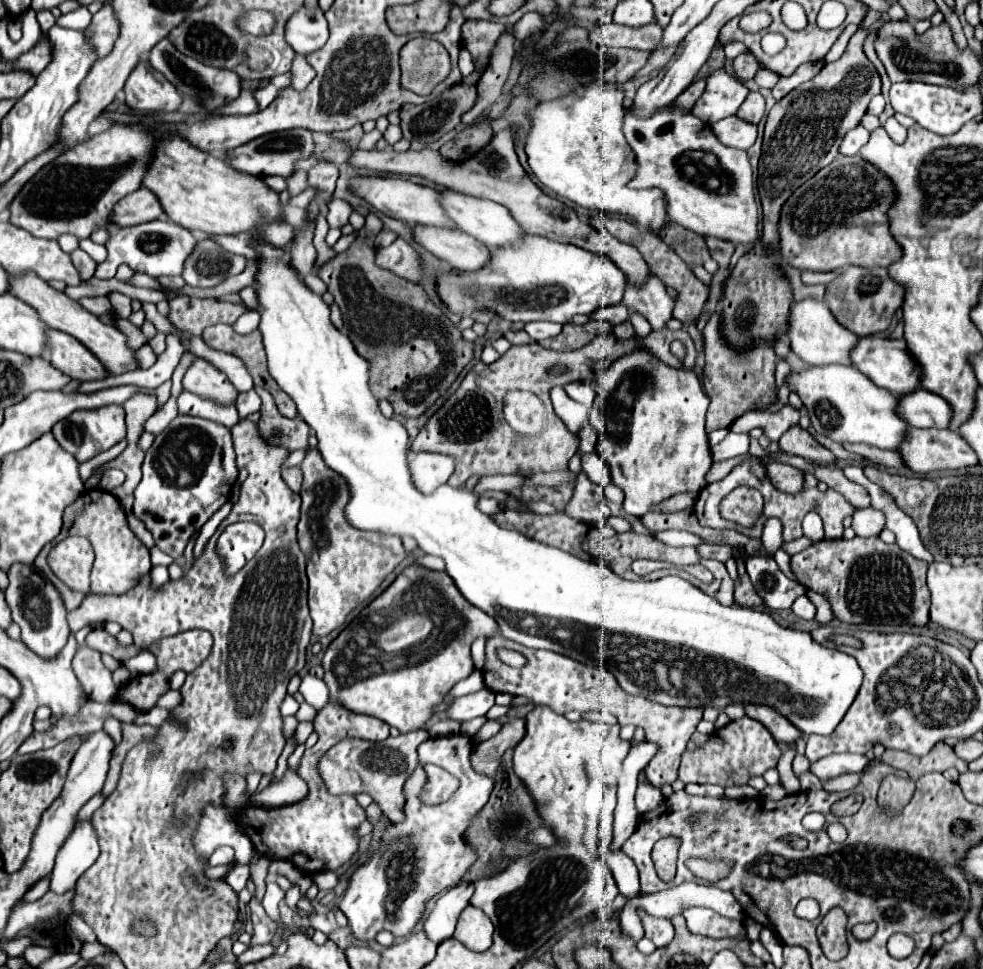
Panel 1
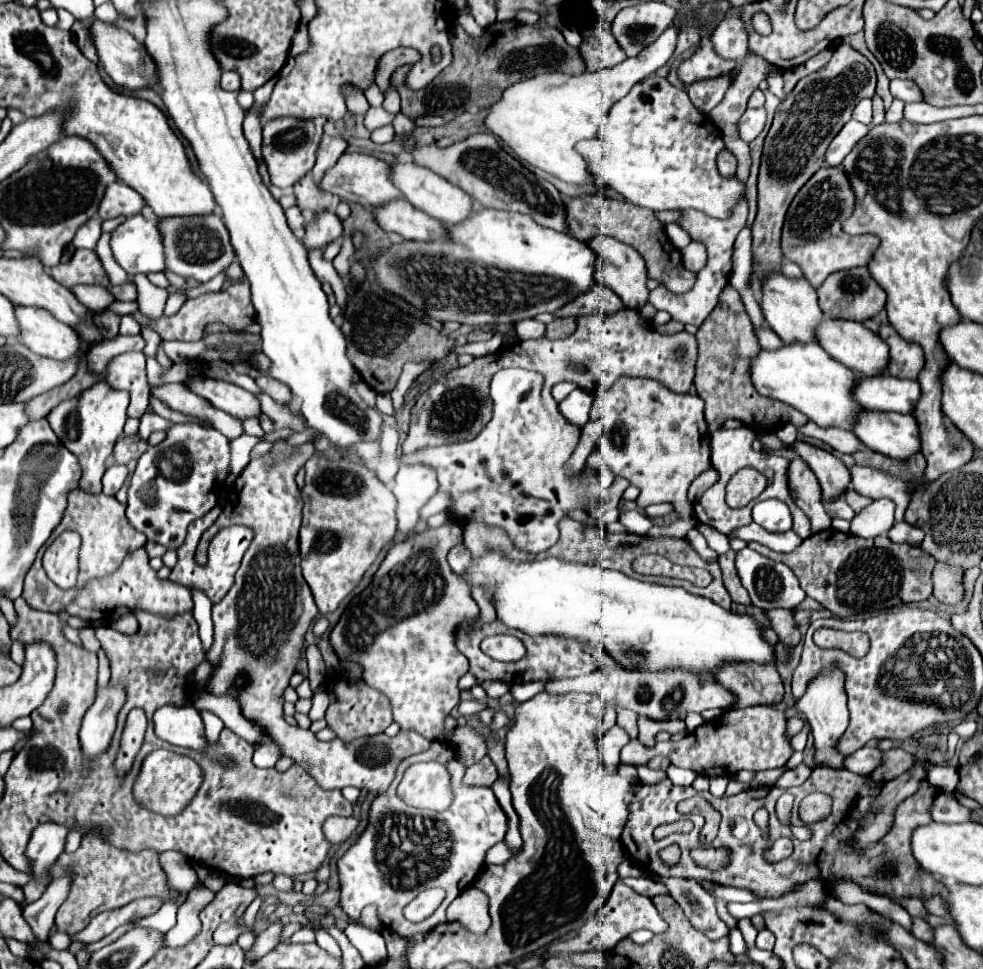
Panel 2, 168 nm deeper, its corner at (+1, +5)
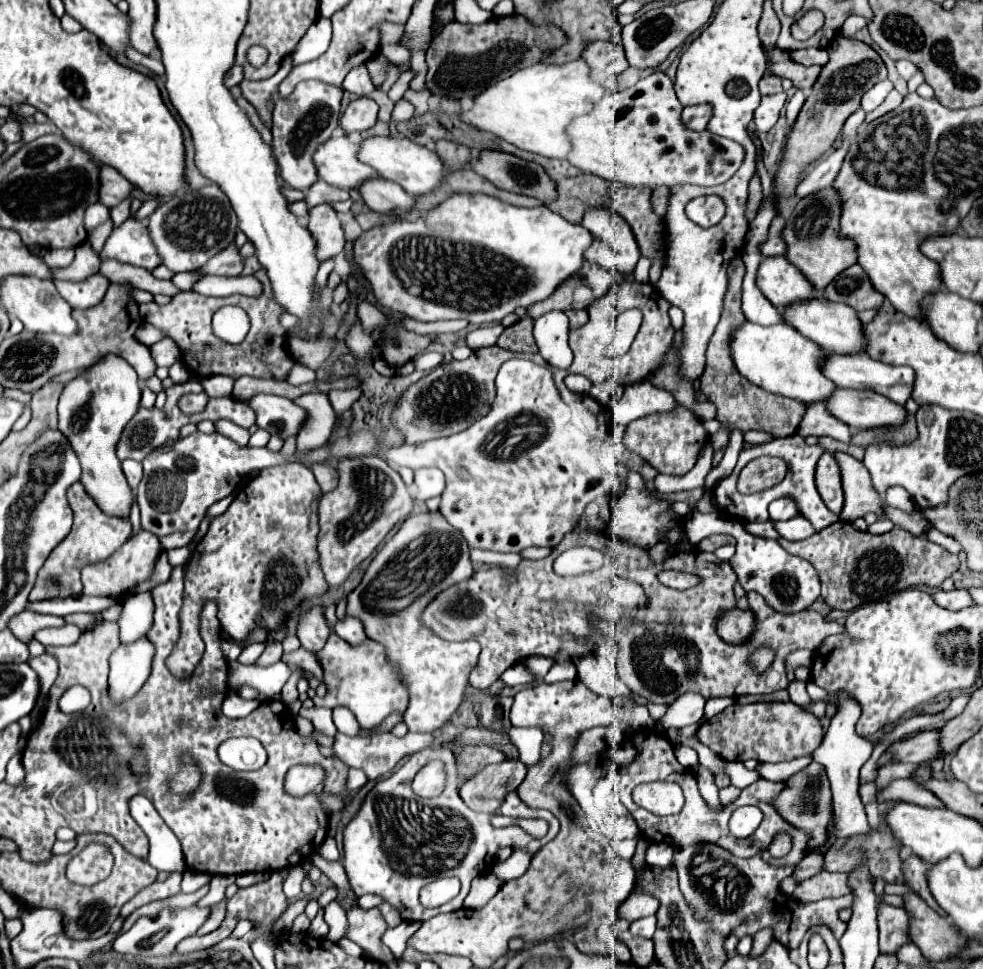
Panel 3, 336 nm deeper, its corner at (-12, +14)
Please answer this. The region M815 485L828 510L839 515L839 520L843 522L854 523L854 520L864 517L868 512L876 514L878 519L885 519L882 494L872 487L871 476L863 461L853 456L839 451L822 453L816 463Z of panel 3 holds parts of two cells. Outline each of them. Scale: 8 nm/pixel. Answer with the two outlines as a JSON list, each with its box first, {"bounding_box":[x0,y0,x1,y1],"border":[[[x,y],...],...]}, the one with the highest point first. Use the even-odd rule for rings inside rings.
[{"bounding_box":[815,453,844,515],"border":[[[822,453],[816,463],[815,485],[824,504],[836,515],[840,515],[844,505],[840,467],[833,453]]]},{"bounding_box":[833,451,885,523],"border":[[[836,451],[833,455],[840,467],[844,496],[839,520],[854,523],[854,520],[864,517],[868,512],[876,514],[878,519],[885,519],[882,494],[872,487],[871,476],[863,461],[844,452]]]}]

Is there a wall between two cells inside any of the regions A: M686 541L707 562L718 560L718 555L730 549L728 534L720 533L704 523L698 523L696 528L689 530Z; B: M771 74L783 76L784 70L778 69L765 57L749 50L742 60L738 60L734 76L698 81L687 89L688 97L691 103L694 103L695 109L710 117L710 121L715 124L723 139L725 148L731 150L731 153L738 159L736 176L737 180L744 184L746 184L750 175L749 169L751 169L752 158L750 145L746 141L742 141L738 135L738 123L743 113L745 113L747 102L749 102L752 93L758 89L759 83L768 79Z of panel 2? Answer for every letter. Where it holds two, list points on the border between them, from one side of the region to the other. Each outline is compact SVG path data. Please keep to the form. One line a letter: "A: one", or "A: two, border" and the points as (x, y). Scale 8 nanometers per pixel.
A: two, border (696, 528), (706, 541), (718, 554)
B: two, border (732, 76), (722, 98), (708, 114)

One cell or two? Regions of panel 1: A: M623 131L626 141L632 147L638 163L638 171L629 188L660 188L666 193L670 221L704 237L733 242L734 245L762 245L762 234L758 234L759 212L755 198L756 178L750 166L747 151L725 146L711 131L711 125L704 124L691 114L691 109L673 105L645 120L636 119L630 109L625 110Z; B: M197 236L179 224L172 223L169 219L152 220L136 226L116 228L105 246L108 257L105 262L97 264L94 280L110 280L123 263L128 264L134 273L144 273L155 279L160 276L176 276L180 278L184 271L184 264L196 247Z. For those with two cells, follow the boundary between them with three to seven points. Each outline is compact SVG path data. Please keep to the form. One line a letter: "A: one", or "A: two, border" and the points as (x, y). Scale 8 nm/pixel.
A: one
B: one

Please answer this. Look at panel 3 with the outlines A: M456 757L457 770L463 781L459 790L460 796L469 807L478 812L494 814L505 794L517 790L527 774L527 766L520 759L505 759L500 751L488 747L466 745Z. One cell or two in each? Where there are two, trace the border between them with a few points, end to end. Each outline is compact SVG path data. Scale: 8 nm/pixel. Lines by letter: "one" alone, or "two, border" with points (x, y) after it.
A: two, border (504, 758), (502, 761), (488, 763), (463, 781)

